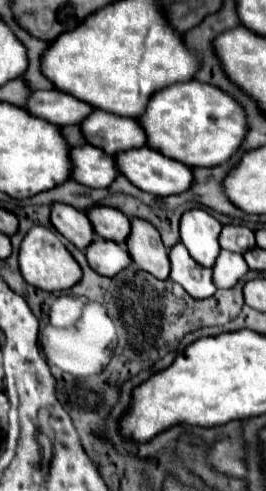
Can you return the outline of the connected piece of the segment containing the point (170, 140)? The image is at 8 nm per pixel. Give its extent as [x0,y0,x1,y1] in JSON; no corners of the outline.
[138,80,246,168]

